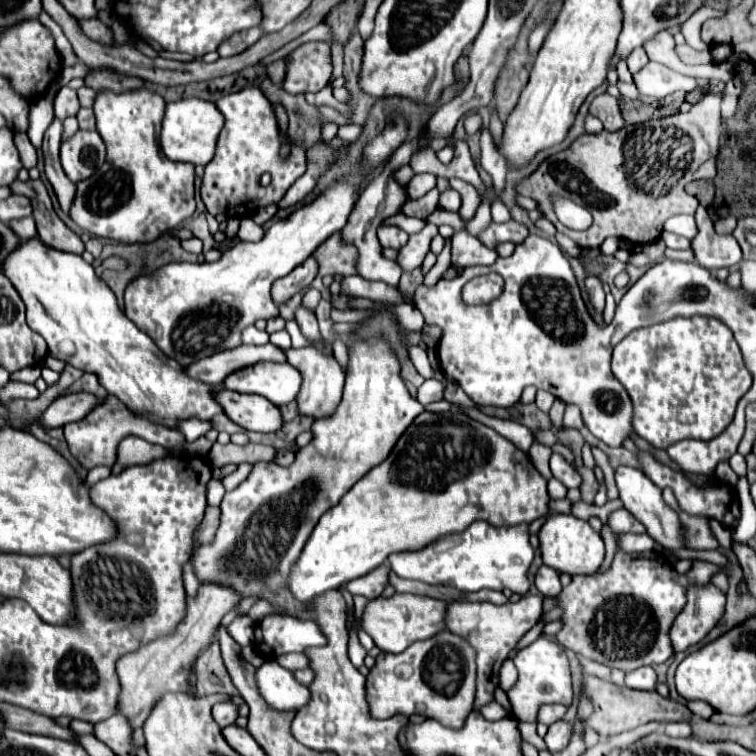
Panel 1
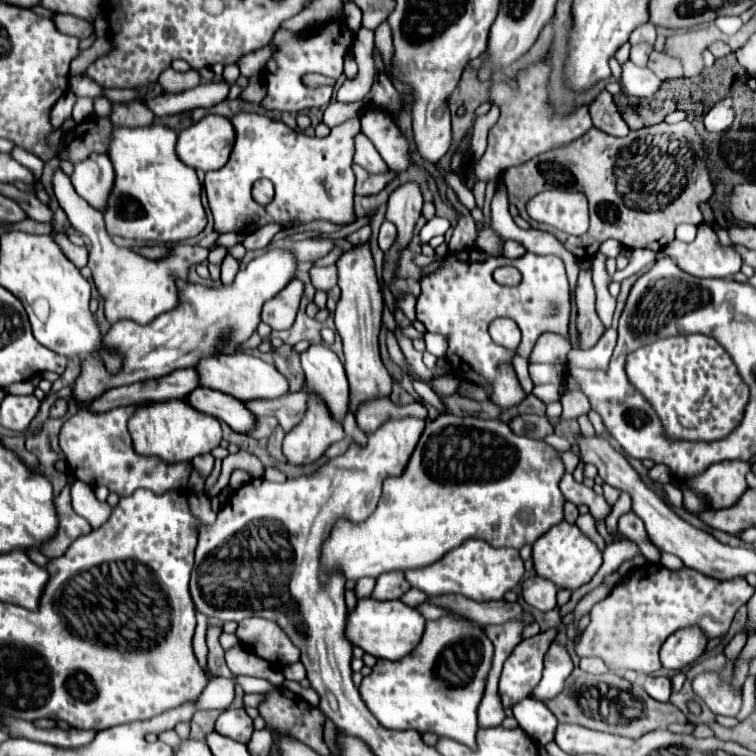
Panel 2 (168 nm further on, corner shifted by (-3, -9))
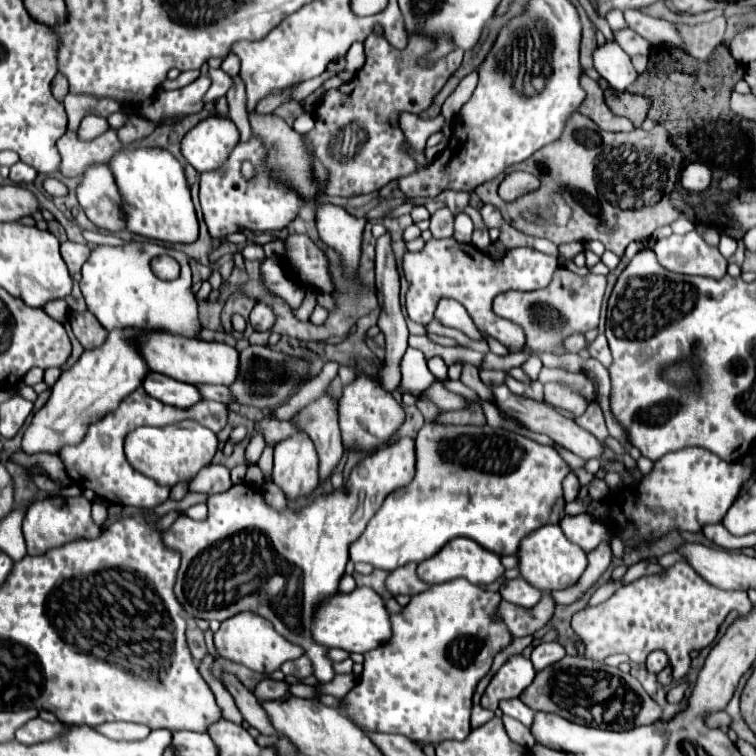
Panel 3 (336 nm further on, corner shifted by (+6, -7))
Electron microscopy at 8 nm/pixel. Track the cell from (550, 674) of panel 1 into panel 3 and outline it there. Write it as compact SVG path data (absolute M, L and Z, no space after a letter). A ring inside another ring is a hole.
M542 642L532 650L532 664L534 670L542 670L554 662L558 662L560 658L564 658L564 646L558 642Z

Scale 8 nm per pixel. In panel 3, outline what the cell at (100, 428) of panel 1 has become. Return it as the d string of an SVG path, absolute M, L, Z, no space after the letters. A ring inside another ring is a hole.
M136 388L120 406L118 410L106 414L100 422L92 424L88 428L88 434L78 446L64 446L60 450L60 458L64 460L66 472L70 480L84 488L90 488L96 492L98 498L110 502L110 504L120 504L120 506L140 506L140 508L154 508L162 502L168 500L170 488L168 486L158 486L152 478L146 478L144 474L136 472L126 456L124 456L124 438L128 432L132 432L138 426L144 424L176 424L178 420L198 420L198 424L210 428L212 432L220 432L226 426L228 420L228 406L218 404L218 402L208 402L202 400L202 404L194 404L194 408L174 408L166 406L160 400L152 398L146 394L144 388Z

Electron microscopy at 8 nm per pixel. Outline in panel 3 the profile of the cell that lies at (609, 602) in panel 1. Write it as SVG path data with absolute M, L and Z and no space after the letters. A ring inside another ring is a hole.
M678 562L672 568L668 568L662 576L638 578L638 580L622 586L606 602L574 614L572 630L586 644L586 656L592 660L604 660L612 654L628 654L632 662L644 664L650 652L662 650L668 654L670 664L676 670L676 680L680 680L690 668L690 660L692 660L690 652L700 652L702 648L712 644L726 614L730 610L736 610L738 614L746 614L746 612L750 612L750 608L752 608L752 602L746 592L742 592L742 590L728 592L728 590L714 588L712 584L702 580L702 576L698 576L694 572L694 568L690 568L690 564Z

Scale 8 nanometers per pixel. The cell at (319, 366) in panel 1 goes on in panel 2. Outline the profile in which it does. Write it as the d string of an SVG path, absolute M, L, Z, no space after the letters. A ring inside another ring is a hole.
M307 392L307 410L303 420L285 436L283 454L291 464L309 464L317 460L329 444L343 438L343 426L327 410L317 392Z

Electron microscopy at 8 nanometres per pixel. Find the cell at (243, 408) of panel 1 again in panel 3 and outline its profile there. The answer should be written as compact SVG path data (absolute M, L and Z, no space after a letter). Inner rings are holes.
M150 372L150 376L146 376L142 386L156 400L176 408L190 408L200 400L200 392L192 384L182 384L156 372Z

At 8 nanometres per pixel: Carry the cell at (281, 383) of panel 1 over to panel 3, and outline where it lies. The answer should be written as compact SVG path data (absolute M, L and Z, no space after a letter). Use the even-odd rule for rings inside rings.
M154 332L154 336L146 336L142 340L142 356L146 356L146 364L150 370L166 374L174 380L188 384L232 384L238 372L238 350L224 342L204 342L198 338L182 338L168 332Z

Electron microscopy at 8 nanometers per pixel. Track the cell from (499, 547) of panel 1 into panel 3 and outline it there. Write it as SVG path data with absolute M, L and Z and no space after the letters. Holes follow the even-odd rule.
M454 538L440 552L436 552L432 558L418 564L418 576L422 580L426 580L428 584L442 584L446 580L466 578L470 584L482 586L482 584L492 584L502 574L504 574L504 566L500 564L500 556L482 548L480 544L476 544L470 538Z

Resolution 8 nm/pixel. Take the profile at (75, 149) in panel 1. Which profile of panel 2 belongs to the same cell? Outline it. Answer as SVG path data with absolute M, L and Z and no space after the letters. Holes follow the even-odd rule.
M91 154L89 158L75 164L71 182L75 192L91 202L95 208L105 208L107 194L113 188L113 164L107 154Z

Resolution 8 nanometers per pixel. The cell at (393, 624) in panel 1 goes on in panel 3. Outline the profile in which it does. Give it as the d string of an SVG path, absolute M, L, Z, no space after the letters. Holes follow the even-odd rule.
M354 588L348 594L338 592L338 596L330 596L322 608L318 608L318 616L314 616L314 640L326 648L342 648L346 652L368 652L372 648L378 648L378 644L384 644L390 640L390 616L384 606L384 600L372 590L372 588Z

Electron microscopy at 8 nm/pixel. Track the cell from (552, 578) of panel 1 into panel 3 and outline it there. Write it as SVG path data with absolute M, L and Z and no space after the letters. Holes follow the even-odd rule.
M516 578L516 580L508 580L502 584L500 596L502 596L502 600L512 602L516 606L532 608L534 604L538 604L542 592L536 590L534 586L530 586L524 578Z

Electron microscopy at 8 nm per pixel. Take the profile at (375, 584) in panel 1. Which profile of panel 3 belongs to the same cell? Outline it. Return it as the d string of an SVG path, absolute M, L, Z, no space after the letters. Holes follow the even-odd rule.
M410 562L406 566L400 566L396 568L388 578L386 578L386 586L388 590L398 596L398 594L408 594L408 596L414 596L418 592L424 592L426 588L430 588L430 584L418 580L418 574L416 574L416 562Z

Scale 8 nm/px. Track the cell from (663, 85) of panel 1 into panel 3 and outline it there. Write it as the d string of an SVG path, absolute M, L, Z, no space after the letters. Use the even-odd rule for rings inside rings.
M606 40L602 46L598 46L592 58L598 74L606 78L608 84L618 92L624 92L638 76L630 62L630 56L612 40Z

